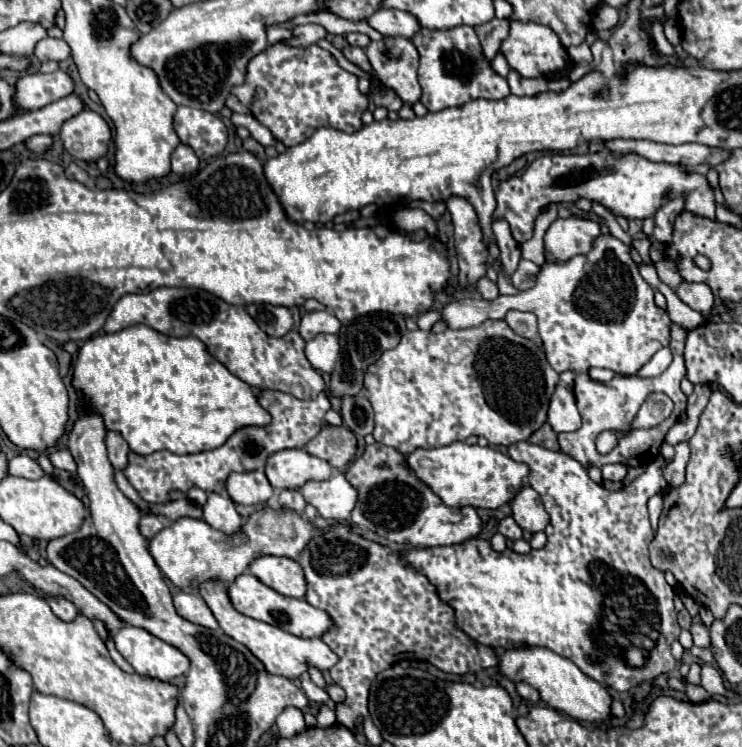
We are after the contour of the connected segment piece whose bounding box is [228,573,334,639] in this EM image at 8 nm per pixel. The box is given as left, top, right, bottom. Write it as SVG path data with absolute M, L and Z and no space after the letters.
M242 573L232 585L230 585L230 599L232 605L236 607L236 611L240 611L242 615L248 615L252 619L270 623L270 625L278 625L280 629L296 635L296 637L304 637L304 639L312 639L312 637L322 637L332 625L332 617L318 607L312 607L306 599L292 599L292 597L284 597L280 593L276 593L274 589L266 587L260 579L256 579L250 573Z

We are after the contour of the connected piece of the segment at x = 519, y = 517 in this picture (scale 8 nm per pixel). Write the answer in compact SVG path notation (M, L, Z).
M526 485L516 497L514 501L510 503L512 507L512 517L514 521L524 529L524 531L530 531L530 533L536 533L536 531L544 531L550 517L540 501L540 495L530 487Z

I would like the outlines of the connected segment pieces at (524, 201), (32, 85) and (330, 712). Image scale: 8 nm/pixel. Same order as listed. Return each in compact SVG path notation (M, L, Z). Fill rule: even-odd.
M598 151L586 155L542 155L526 167L524 173L512 175L494 191L498 207L492 219L504 219L518 243L524 243L534 233L536 217L548 209L550 203L576 203L586 197L594 203L604 205L616 217L626 219L648 219L668 201L682 197L684 211L696 217L716 219L714 189L710 187L706 175L686 171L682 165L674 163L654 163L636 153L614 155L612 151Z
M64 71L28 73L18 79L14 101L24 109L40 109L52 101L68 97L74 91L74 81Z
M320 705L320 707L318 707L318 713L316 713L316 719L318 719L318 727L334 725L334 723L336 723L334 709L332 709L332 707L328 707L328 705Z

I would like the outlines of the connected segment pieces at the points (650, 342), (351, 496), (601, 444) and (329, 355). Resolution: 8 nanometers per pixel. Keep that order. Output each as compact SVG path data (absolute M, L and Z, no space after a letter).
M600 235L594 241L594 247L590 253L572 257L566 263L552 263L552 265L546 263L532 289L518 291L516 295L498 295L492 301L472 299L472 297L452 301L440 309L442 321L450 329L466 329L466 327L476 327L484 323L484 319L488 317L504 319L504 313L508 309L532 311L538 317L538 331L544 343L548 363L556 373L564 373L564 371L588 373L592 367L604 367L614 371L616 375L634 375L642 369L644 363L650 361L650 357L660 347L666 347L670 343L672 321L668 313L654 303L654 291L638 273L638 267L632 261L628 251L630 249L616 237Z
M342 473L330 477L328 481L308 481L300 491L306 503L312 503L324 519L334 521L348 519L358 501L358 491Z
M602 431L602 433L598 435L598 439L596 439L598 451L600 451L602 455L610 453L610 451L616 447L616 443L618 443L618 439L620 439L622 435L624 435L624 431Z
M316 335L312 341L306 343L304 353L316 371L330 373L334 369L336 359L338 359L340 345L334 335Z

